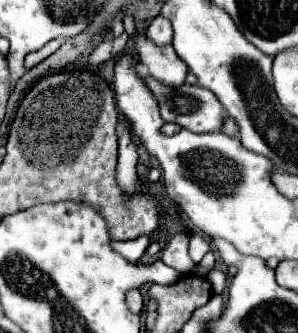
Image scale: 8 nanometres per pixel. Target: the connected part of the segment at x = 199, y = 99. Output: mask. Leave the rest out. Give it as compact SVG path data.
M145 75L145 81L157 97L163 121L177 123L177 125L181 125L189 131L197 131L197 133L211 133L211 131L219 131L223 127L223 119L227 117L225 107L221 107L221 103L209 89L199 87L199 85L187 85L187 83L183 83L181 87L167 87L149 75Z

